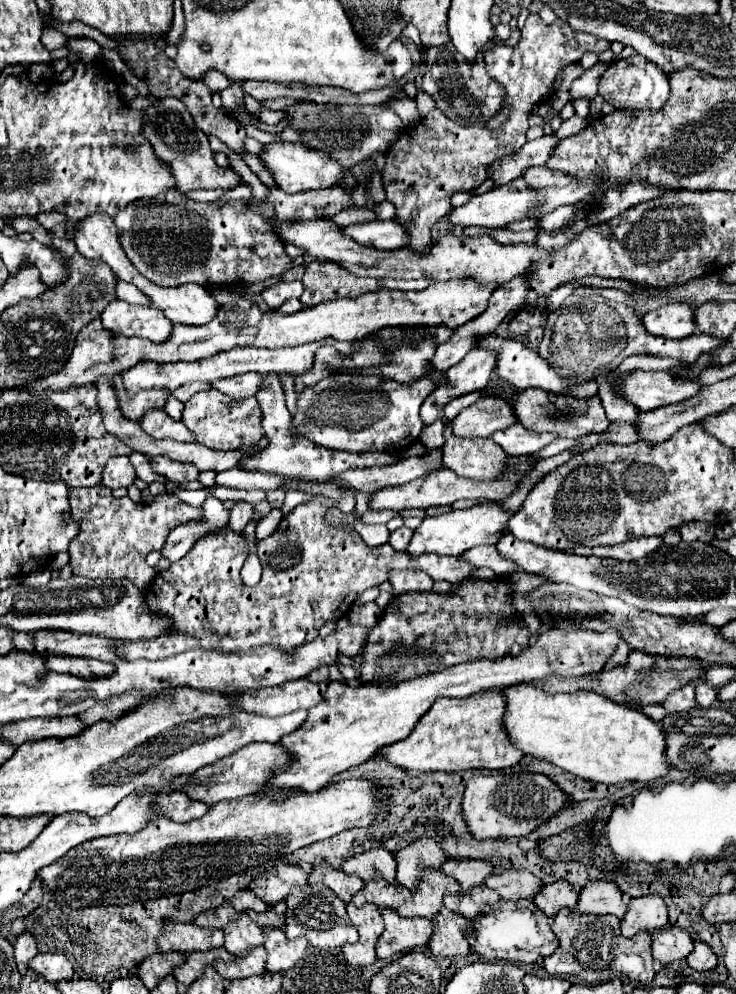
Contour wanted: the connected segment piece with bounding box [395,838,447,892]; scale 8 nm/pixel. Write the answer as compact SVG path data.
M415 840L407 848L395 854L397 860L397 884L403 884L407 890L415 890L423 878L425 868L439 870L447 862L445 852L435 844L435 840Z

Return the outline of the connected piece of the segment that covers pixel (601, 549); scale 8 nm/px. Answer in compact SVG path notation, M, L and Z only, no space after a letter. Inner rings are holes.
M653 536L653 538L639 538L633 542L625 542L621 546L598 546L587 547L578 546L569 550L579 556L595 556L599 558L615 558L617 560L641 560L647 556L651 550L657 550L663 544L663 538Z

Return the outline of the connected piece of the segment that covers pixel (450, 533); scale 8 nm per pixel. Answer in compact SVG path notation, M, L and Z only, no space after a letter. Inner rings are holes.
M487 502L487 504L475 504L465 510L451 510L435 518L423 518L421 526L413 534L407 552L413 556L425 552L435 552L441 556L459 556L465 550L479 544L497 544L497 540L507 532L507 520L511 518L511 514L515 512L501 508L501 504L497 502Z

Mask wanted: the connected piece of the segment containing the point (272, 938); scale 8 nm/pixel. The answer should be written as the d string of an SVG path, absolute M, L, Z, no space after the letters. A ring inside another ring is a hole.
M279 928L265 930L267 942L265 942L265 950L267 950L267 972L285 972L289 968L293 968L305 954L307 948L307 940L305 938L297 938L297 940L287 940L285 934Z

